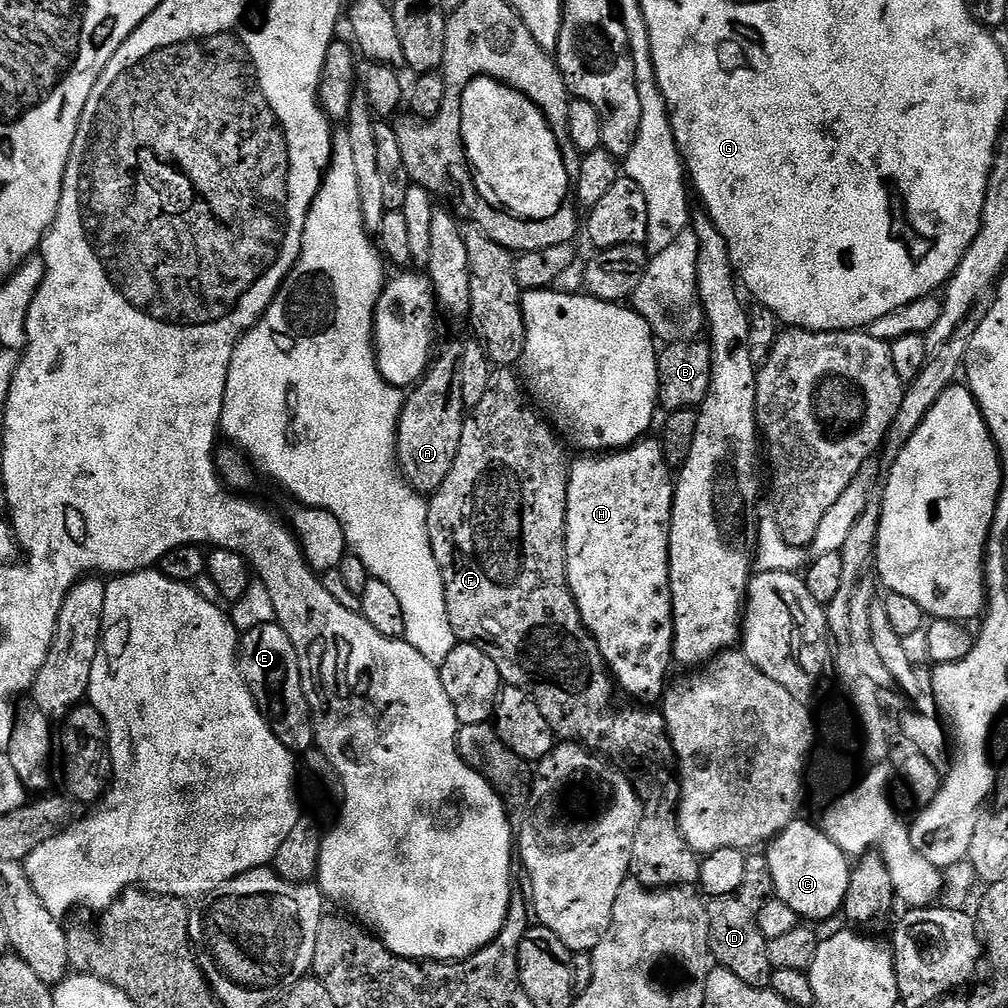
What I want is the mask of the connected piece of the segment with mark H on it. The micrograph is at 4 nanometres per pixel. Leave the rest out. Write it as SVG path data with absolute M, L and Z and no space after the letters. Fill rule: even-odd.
M641 438L627 448L612 450L607 454L584 454L581 460L573 459L568 469L568 505L566 506L566 558L568 559L568 585L572 596L576 599L582 622L587 626L588 633L596 639L598 650L608 663L608 670L612 673L615 683L622 684L638 699L635 700L638 702L659 701L663 697L666 681L669 679L668 667L673 667L674 664L672 591L668 585L668 538L672 534L672 503L676 497L676 485L673 469L664 459L661 441L648 439Z

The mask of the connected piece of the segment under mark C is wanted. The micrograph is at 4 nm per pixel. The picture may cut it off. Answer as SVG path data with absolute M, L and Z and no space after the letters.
M797 818L793 820L792 823L784 827L777 836L772 837L770 843L767 845L766 848L766 855L768 857L770 874L773 876L775 899L781 900L782 902L786 902L786 906L790 906L790 910L794 910L796 912L797 917L804 919L805 916L805 918L808 920L828 920L831 918L832 915L835 914L835 912L837 914L841 911L841 909L843 909L844 899L846 898L847 886L849 886L850 884L850 876L852 874L850 860L849 857L845 855L844 851L830 840L830 838L827 836L827 834L825 834L825 832L820 826L817 826L815 823L813 823L813 825L807 824L807 822L804 821L804 818Z

